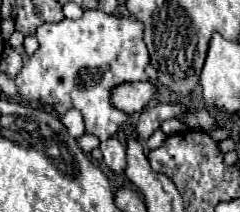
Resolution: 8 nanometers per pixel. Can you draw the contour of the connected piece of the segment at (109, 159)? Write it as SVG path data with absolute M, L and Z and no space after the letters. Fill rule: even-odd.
M110 137L110 139L102 141L100 149L102 149L102 155L104 155L104 163L112 171L116 171L116 173L124 171L124 167L126 167L126 149L116 137Z

